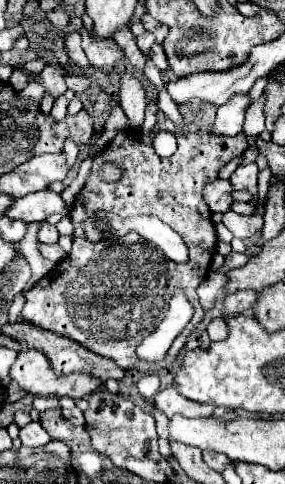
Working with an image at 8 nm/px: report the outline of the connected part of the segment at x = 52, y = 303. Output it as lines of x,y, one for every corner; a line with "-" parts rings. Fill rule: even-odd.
166,119
162,123
156,123
153,132
158,129
168,129
178,139
178,151
168,159
161,160
152,149
150,141
142,141
142,131
134,135
134,129
118,131
118,135
94,157
90,177
86,179
84,189
78,193
70,209
70,219
76,227
72,251
26,293
26,305
22,309
22,319
32,321
42,329
66,335
88,347
92,353
116,361
122,369
138,371
156,371
166,367
166,361
156,365
144,363
136,355
136,347
164,319
174,291
184,289
188,301
194,307
194,315
184,329
184,335
172,343
168,365
172,365
188,335
196,329
204,315
196,287
210,269
218,237
212,213
202,199
202,191
206,183
216,179
220,167
224,167
230,159
242,155
248,147
244,131
236,137
214,135
210,123
206,129
200,129
198,125
190,129
178,129
170,119
-
198,135
204,137
198,139
-
106,161
124,165
124,177
118,183
104,183
98,179
98,167
102,167
-
96,211
114,211
116,215
156,215
184,239
190,251
188,263
170,261
154,243
142,239
136,233
120,237
116,241
118,247
112,247
108,241
88,241
82,223

